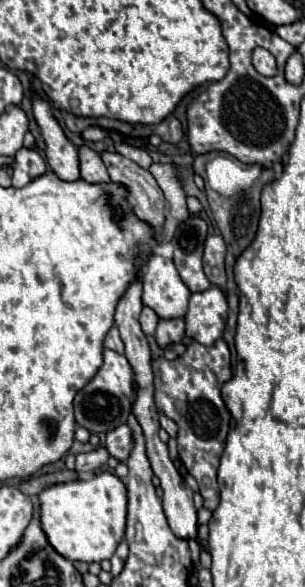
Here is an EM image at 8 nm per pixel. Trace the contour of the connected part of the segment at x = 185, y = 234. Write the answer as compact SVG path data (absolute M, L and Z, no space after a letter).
M190 216L184 224L178 226L172 238L174 264L190 292L204 292L212 286L202 270L202 250L206 234L208 234L206 222L198 216Z

